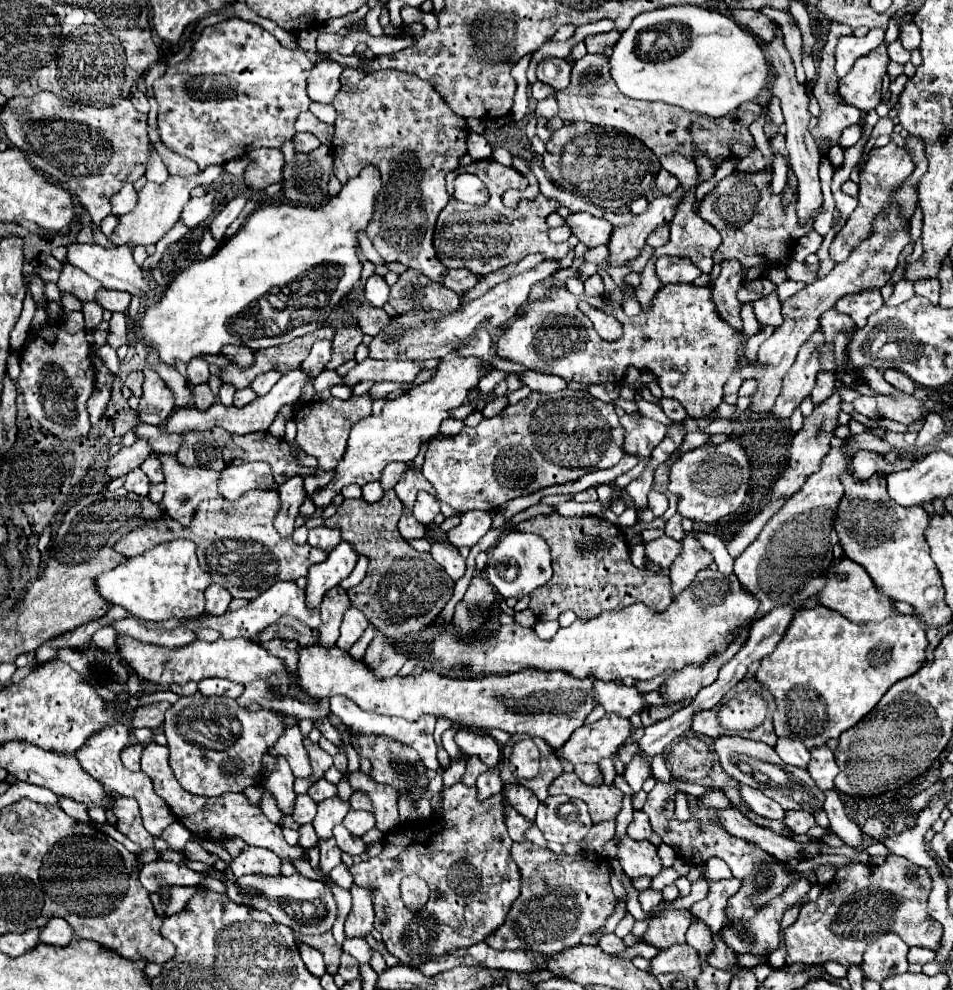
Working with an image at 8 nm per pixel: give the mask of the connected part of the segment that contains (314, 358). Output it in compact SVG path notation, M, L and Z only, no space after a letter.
M322 339L322 341L316 341L316 343L312 345L312 351L308 353L308 357L306 357L306 361L302 363L302 367L304 367L306 371L310 369L312 377L316 377L316 375L320 373L320 367L326 365L328 361L330 361L330 339Z

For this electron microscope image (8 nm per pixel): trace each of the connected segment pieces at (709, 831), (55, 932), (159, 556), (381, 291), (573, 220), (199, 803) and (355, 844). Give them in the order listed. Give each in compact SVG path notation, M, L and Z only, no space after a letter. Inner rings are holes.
M656 783L656 787L648 793L646 797L646 803L642 807L642 811L650 817L650 825L654 829L654 833L658 833L662 837L662 841L666 845L670 845L678 857L686 859L690 865L702 865L706 863L710 857L720 857L722 861L728 863L728 867L732 869L734 877L742 879L742 887L736 895L732 895L728 899L728 919L752 919L756 913L758 907L770 903L770 899L774 899L776 895L780 895L796 877L790 875L788 871L784 871L780 865L774 863L772 855L768 855L766 851L754 847L752 843L744 841L744 839L738 839L738 837L732 837L728 835L722 827L714 825L710 819L708 819L708 813L696 813L696 815L690 815L690 819L686 823L680 823L676 819L668 821L664 815L662 815L662 807L664 807L664 801L668 797L674 797L678 789L672 787L672 785L664 785L664 783ZM698 823L702 825L702 829L698 831Z
M54 917L40 931L40 939L42 939L42 943L64 947L66 943L70 943L74 939L74 931L72 931L70 923L66 923L62 917Z
M174 539L162 543L154 549L144 551L142 555L130 557L118 567L102 573L96 579L98 593L130 611L132 615L148 621L166 621L166 619L190 619L204 613L204 591L212 585L210 575L200 569L196 547L186 539Z
M374 273L366 281L364 295L366 295L368 305L372 305L372 307L384 307L386 301L388 301L388 285L386 285L386 279L382 275L376 275Z
M568 213L564 217L564 223L572 229L572 235L578 237L578 241L582 241L588 247L598 247L598 245L606 245L610 239L610 231L614 229L612 223L604 221L604 219L596 219L590 213Z
M150 741L142 751L142 763L140 765L142 765L142 771L152 779L156 795L160 795L166 801L166 805L172 809L176 819L192 833L192 837L196 837L200 841L214 841L214 843L222 843L226 839L240 837L246 845L264 847L264 849L274 851L280 859L284 859L284 857L296 859L296 857L306 855L306 851L300 845L290 847L284 841L280 827L270 823L268 817L262 813L260 803L252 803L244 793L226 793L226 795L220 795L218 799L190 795L176 781L170 765L168 765L168 747L166 745L158 745L158 743Z
M338 825L338 827L334 827L334 839L336 839L336 843L338 843L338 847L342 849L342 851L346 851L348 855L362 855L364 851L366 851L366 843L362 841L362 837L356 837L356 835L352 835L344 825Z

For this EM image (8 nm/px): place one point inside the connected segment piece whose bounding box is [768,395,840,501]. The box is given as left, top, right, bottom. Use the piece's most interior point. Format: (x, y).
(811, 443)

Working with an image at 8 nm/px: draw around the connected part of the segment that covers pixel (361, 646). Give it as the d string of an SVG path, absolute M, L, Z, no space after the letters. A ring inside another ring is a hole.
M369 624L362 636L350 648L350 655L355 659L362 659L370 641L374 638L375 632L376 628L372 624Z

